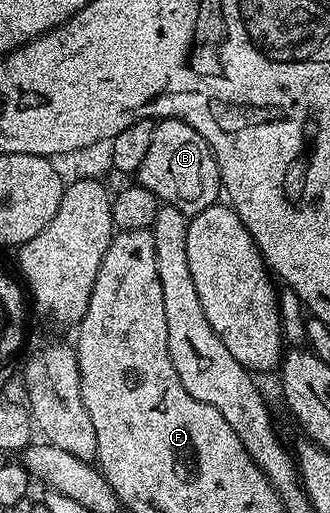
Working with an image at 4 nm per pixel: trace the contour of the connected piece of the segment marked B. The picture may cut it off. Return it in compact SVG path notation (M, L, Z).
M162 119L156 123L150 153L138 172L139 186L150 189L161 204L178 209L189 217L202 213L222 195L220 166L210 145L190 125L180 119Z

